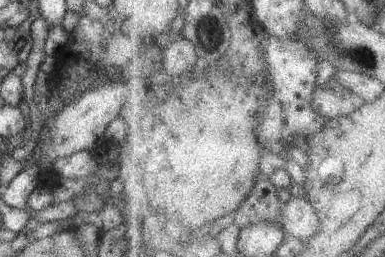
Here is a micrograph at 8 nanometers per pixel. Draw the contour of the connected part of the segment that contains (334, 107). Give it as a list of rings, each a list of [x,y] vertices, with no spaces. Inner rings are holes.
[[[340,79],[322,81],[315,94],[314,110],[327,118],[351,115],[362,108],[367,100],[359,93],[346,88]]]

